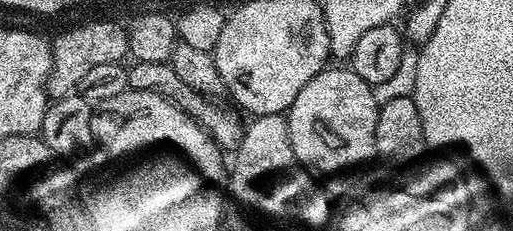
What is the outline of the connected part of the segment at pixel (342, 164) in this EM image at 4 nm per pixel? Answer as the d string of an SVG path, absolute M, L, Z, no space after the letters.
M351 68L321 70L304 88L300 88L300 96L292 100L286 111L288 136L292 140L292 152L296 152L296 160L307 170L322 174L342 174L345 170L354 170L365 162L376 158L376 120L379 104L373 95L374 87L370 86Z

